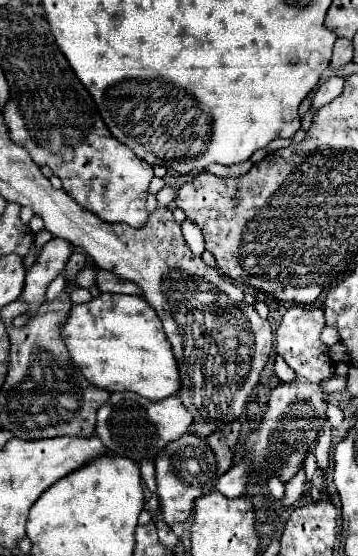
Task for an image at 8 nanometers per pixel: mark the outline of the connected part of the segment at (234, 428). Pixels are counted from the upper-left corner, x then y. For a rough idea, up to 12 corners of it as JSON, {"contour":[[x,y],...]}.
{"contour":[[235,420],[215,430],[207,442],[219,476],[229,470],[241,432]]}

